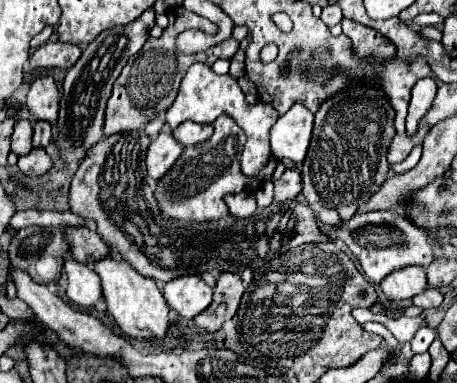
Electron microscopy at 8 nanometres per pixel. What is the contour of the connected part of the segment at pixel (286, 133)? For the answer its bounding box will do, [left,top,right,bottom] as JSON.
[270,104,314,164]

